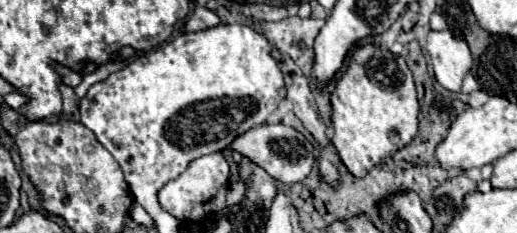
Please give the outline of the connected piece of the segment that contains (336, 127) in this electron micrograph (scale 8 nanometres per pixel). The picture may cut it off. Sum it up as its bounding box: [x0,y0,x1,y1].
[331,45,419,177]

